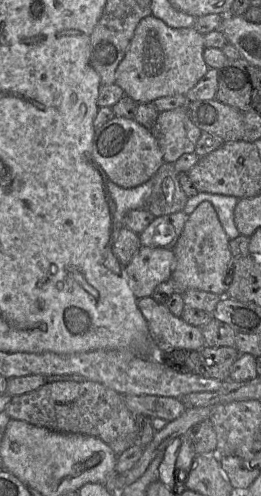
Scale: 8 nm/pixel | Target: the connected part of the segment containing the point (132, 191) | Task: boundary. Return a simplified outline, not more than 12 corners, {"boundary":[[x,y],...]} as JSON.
{"boundary":[[153,177],[133,188],[109,179],[117,220],[143,208],[151,194]]}

